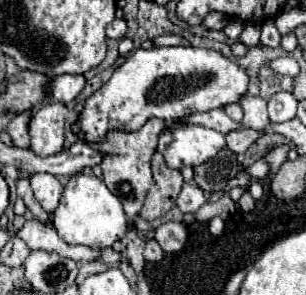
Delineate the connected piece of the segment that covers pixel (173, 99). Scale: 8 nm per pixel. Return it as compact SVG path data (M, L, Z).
M139 48L135 50L113 76L87 100L79 112L77 124L81 128L81 138L85 142L101 142L107 132L137 132L147 120L161 118L171 122L193 112L207 112L213 108L239 102L247 92L245 70L225 58L221 52L207 48Z

